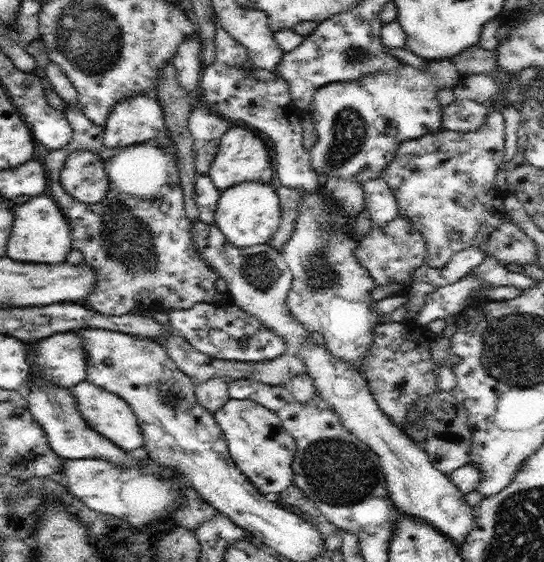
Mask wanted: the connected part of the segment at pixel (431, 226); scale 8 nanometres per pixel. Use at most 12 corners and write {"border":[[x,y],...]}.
{"border":[[505,119],[404,140],[382,172],[427,266],[506,221]]}

